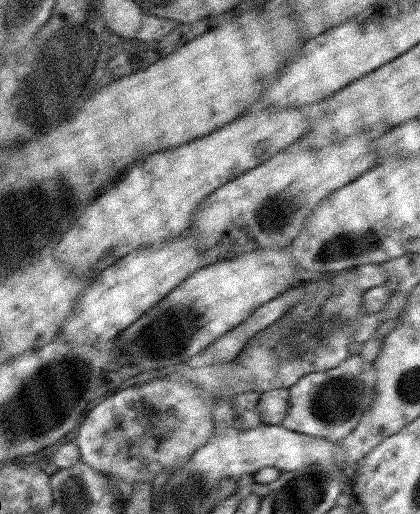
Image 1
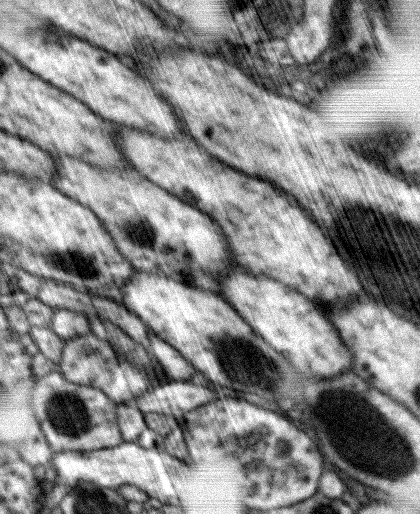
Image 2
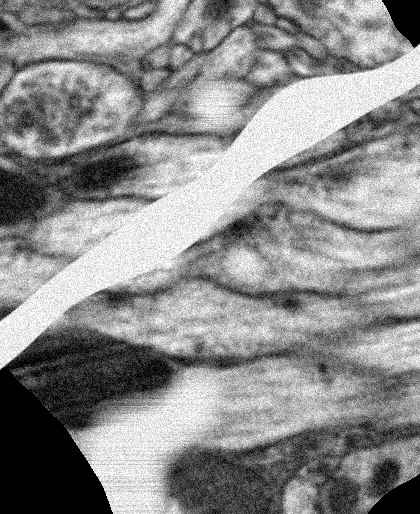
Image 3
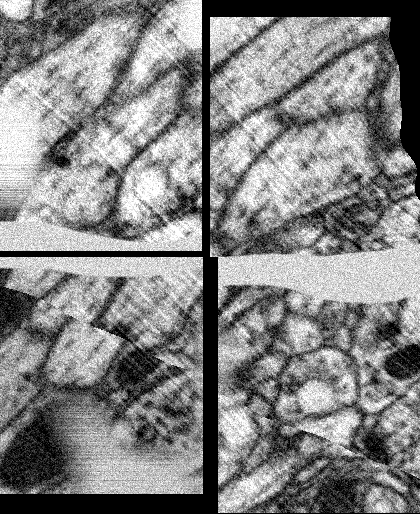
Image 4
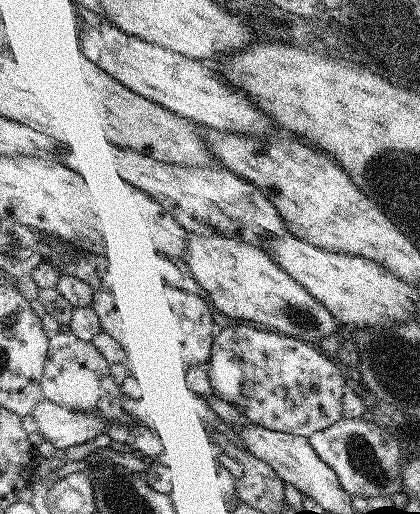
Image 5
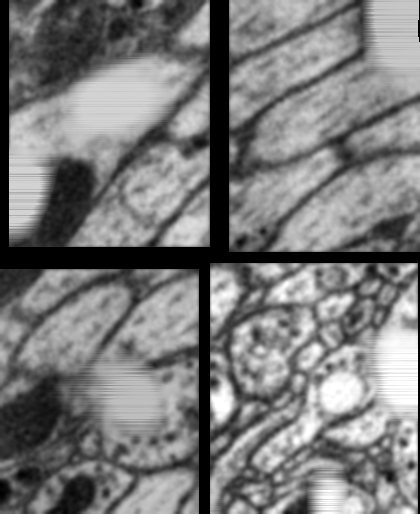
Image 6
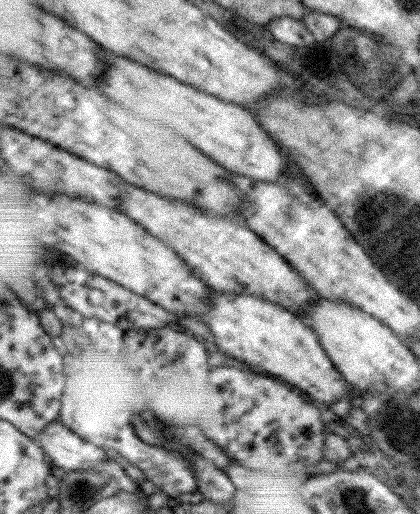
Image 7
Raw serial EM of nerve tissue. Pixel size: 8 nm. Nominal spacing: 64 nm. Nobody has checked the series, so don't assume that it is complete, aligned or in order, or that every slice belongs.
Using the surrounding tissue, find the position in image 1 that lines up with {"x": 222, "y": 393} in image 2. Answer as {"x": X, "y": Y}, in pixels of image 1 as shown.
{"x": 183, "y": 370}

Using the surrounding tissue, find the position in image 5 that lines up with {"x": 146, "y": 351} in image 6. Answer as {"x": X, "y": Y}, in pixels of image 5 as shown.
{"x": 279, "y": 317}

